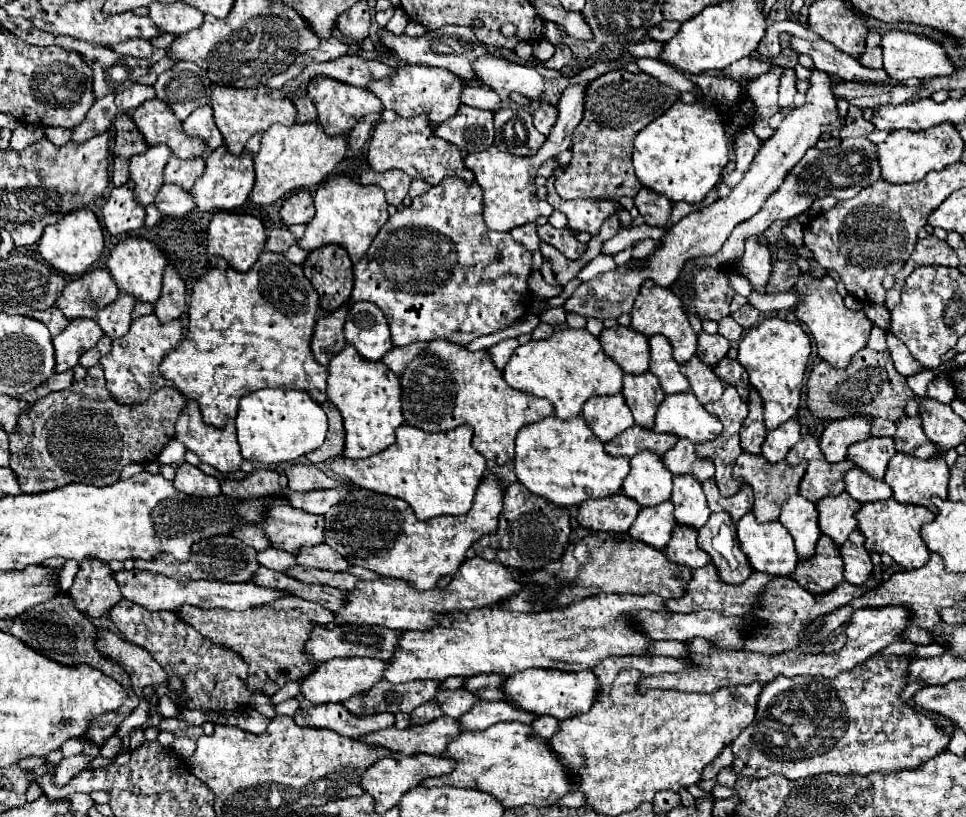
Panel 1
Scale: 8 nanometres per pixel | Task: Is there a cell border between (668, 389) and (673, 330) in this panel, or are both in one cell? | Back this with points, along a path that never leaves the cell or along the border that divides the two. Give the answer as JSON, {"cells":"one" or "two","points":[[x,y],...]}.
{"cells":"two","points":[[648,338],[653,337],[653,335],[664,335],[667,337],[673,348],[673,359],[680,366]]}

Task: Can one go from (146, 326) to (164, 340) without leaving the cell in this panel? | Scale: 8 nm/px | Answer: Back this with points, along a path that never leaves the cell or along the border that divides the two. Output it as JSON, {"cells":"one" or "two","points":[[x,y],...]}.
{"cells":"one","points":[[153,337]]}

